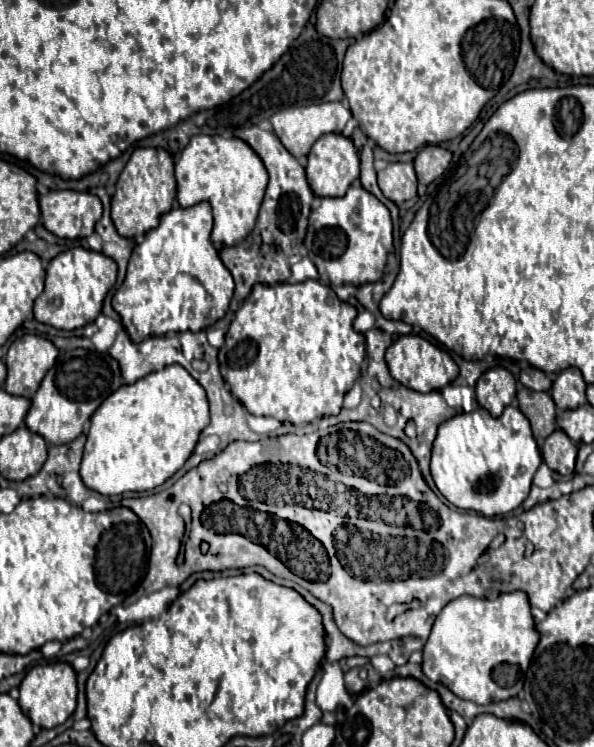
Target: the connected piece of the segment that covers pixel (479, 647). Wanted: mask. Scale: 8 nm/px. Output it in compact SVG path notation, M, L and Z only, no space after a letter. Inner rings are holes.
M525 592L499 594L495 600L461 596L449 602L435 618L423 646L423 674L447 686L461 700L475 704L501 702L523 690L521 676L529 668L537 640Z

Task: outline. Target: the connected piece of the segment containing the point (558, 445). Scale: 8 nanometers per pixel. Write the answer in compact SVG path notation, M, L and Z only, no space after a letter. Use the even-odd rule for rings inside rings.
M555 430L541 446L541 454L545 464L563 474L571 476L575 470L575 458L577 458L577 446L569 440L569 436L561 430Z

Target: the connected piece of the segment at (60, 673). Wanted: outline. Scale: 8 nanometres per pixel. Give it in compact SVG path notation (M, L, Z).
M51 662L33 666L23 682L19 684L19 706L23 714L39 728L55 728L63 724L73 712L77 704L77 678L71 664Z

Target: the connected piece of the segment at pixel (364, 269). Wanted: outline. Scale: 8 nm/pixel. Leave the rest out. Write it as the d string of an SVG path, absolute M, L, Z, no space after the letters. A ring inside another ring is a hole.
M353 184L343 198L321 198L319 208L309 216L305 248L321 280L327 278L333 286L377 282L383 276L387 254L393 248L389 210L359 184Z

